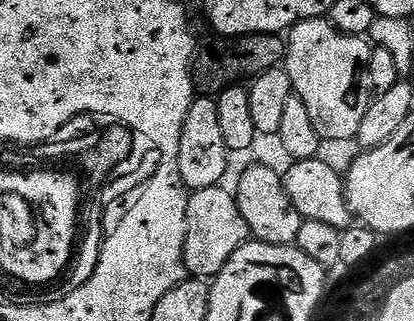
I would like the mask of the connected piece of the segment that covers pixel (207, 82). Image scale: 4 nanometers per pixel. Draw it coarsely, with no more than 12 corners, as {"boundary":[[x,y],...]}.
{"boundary":[[281,35],[213,37],[193,86],[216,97],[282,66]]}

